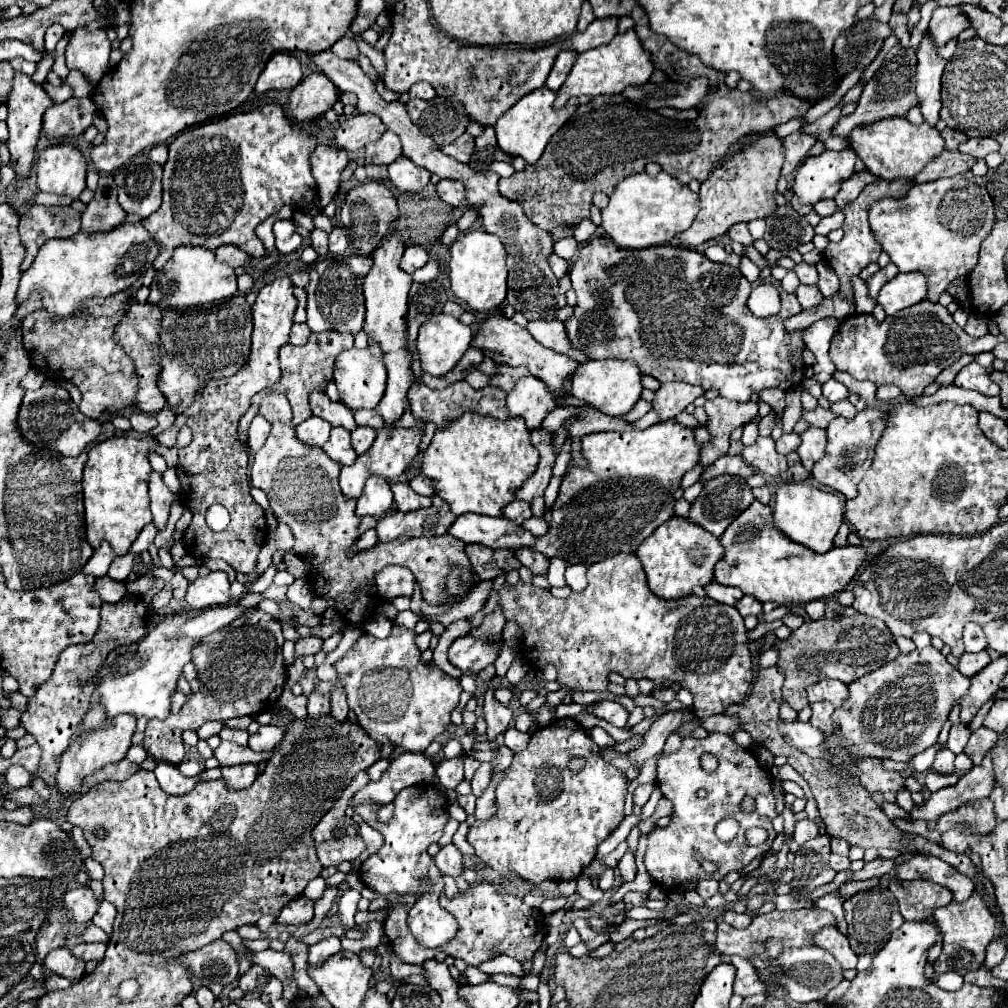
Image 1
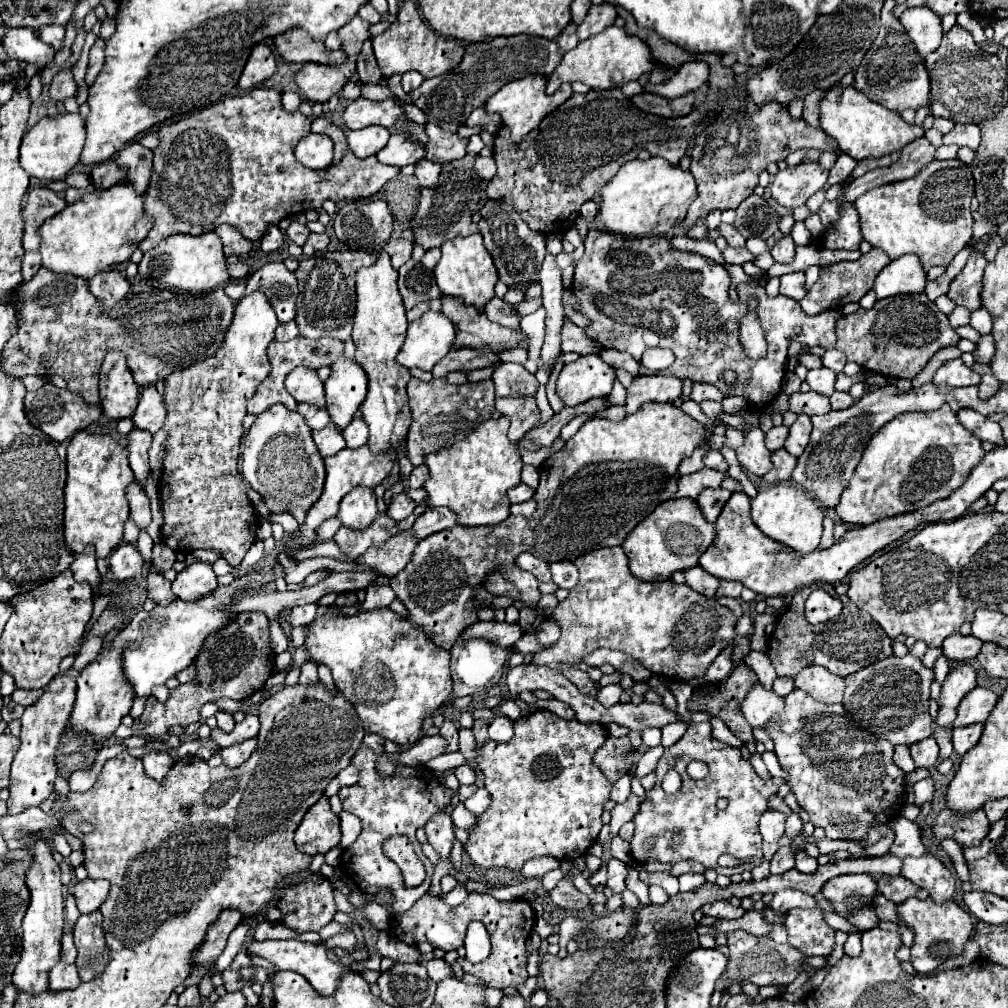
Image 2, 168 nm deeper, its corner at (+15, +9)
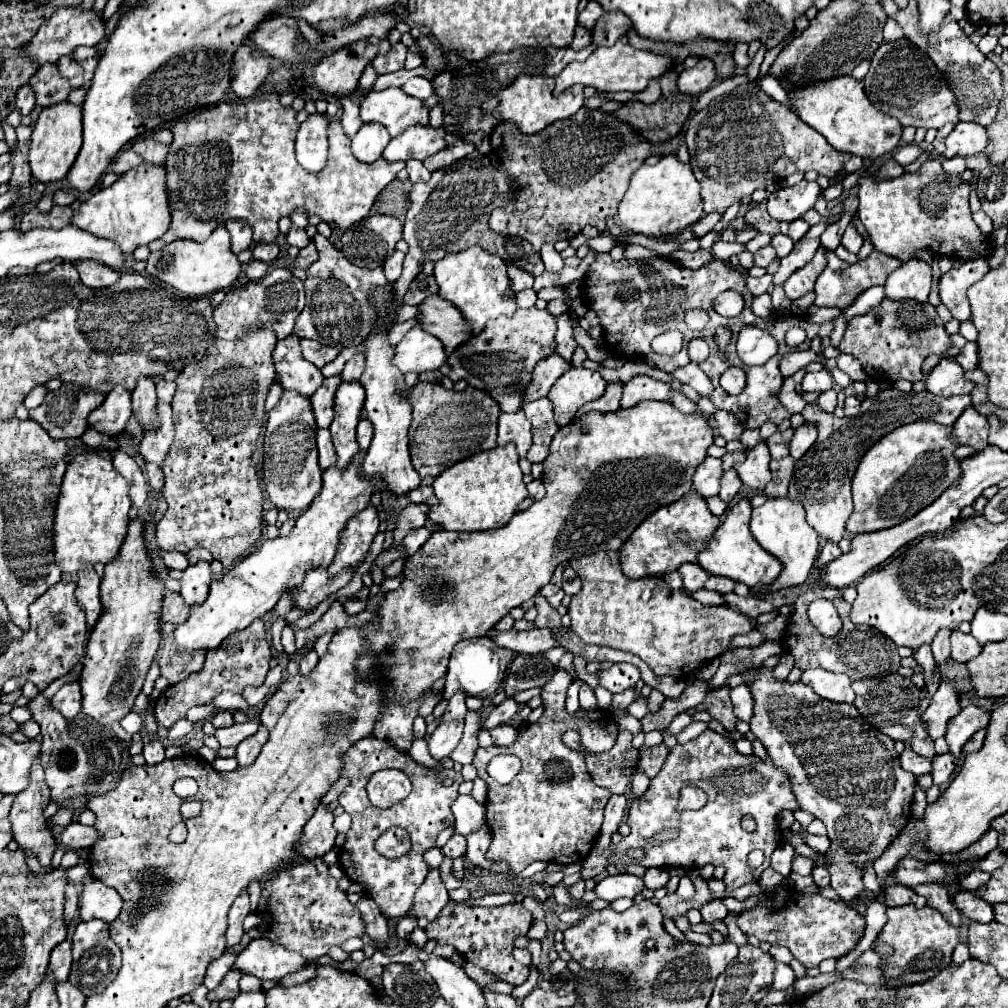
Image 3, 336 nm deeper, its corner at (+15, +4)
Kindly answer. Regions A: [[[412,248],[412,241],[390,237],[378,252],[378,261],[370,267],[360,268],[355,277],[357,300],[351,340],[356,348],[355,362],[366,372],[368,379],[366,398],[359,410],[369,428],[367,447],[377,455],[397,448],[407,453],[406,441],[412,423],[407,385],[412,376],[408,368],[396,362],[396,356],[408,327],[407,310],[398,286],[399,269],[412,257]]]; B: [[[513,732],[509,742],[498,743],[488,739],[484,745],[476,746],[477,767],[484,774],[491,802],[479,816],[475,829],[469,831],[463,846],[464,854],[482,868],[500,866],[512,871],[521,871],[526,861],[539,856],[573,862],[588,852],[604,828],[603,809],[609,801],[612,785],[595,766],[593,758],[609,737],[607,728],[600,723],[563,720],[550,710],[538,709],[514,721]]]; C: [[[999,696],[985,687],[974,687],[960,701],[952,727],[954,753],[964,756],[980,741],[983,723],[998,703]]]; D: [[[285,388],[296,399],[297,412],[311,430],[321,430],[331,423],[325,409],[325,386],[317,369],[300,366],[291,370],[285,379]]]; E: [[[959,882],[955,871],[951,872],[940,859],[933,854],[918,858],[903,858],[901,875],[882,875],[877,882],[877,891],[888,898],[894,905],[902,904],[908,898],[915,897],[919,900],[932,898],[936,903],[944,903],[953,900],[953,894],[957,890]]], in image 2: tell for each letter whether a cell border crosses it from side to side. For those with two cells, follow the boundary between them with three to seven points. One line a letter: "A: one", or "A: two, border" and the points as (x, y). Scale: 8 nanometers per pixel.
A: two, border (382, 250), (389, 255), (391, 265), (398, 271)
B: one
C: two, border (982, 723), (977, 722), (964, 727), (952, 728)
D: two, border (297, 404), (307, 402), (324, 407)
E: two, border (901, 875), (903, 874), (924, 889), (929, 897)

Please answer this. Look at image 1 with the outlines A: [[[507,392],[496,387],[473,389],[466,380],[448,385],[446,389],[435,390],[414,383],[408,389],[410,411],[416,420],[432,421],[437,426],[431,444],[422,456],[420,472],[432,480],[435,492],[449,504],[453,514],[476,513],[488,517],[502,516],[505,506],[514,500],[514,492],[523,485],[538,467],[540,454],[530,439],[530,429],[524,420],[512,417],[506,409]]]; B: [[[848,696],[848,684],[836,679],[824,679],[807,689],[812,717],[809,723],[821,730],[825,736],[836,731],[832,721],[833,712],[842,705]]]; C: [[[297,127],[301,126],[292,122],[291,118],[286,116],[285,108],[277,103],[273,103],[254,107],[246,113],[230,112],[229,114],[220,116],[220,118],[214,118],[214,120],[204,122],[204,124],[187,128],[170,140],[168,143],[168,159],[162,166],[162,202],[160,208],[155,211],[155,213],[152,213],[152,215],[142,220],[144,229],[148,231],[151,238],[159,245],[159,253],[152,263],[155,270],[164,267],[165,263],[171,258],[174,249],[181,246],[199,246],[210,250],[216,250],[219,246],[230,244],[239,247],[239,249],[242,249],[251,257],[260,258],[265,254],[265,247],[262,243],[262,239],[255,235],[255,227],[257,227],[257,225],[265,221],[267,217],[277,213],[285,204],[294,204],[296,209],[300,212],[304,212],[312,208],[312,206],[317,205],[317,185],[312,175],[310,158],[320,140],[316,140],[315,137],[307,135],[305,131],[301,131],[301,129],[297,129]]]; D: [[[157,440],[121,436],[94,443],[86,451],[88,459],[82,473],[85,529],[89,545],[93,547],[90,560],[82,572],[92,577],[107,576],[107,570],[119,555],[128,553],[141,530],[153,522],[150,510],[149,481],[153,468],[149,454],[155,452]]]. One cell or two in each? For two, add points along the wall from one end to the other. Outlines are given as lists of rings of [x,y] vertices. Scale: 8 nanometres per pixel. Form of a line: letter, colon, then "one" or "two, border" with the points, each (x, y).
A: two, border (510, 416), (497, 419), (478, 412), (468, 411), (463, 412), (454, 420), (438, 428)
B: two, border (810, 703), (828, 701), (836, 707)
C: one
D: two, border (94, 550), (105, 540), (117, 555)

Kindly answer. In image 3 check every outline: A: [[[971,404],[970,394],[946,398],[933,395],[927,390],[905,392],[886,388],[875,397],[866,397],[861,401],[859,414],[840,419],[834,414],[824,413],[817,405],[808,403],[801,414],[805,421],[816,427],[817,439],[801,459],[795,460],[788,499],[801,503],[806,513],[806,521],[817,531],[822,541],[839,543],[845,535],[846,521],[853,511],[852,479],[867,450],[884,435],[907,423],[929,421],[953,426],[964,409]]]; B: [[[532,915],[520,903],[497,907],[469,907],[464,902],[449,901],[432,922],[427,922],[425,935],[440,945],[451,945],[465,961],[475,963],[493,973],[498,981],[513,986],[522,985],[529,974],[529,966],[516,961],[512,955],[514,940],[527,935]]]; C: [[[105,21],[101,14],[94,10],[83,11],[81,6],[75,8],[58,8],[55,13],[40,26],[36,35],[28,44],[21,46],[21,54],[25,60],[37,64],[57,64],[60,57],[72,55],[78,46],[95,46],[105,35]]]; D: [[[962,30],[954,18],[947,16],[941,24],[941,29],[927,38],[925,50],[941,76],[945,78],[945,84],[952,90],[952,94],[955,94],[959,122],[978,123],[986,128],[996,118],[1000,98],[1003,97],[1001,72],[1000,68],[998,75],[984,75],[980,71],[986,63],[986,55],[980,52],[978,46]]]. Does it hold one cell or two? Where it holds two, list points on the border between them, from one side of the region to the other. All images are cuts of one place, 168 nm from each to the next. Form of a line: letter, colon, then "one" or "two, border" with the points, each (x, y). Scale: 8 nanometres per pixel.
A: one
B: one
C: one
D: one

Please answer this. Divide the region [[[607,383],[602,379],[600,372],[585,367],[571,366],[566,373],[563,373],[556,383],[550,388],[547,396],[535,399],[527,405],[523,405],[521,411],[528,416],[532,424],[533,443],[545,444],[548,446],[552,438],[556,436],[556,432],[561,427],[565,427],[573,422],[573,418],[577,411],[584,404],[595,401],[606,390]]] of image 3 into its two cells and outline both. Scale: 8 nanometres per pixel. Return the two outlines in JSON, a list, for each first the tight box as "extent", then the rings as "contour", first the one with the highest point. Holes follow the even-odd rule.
[{"extent":[547,366,607,427],"contour":[[[571,366],[550,388],[547,397],[554,408],[556,423],[565,427],[573,422],[584,404],[595,401],[606,390],[607,383],[600,372]]]},{"extent":[521,396,560,446],"contour":[[[547,396],[535,399],[521,408],[532,424],[533,443],[548,446],[560,429],[554,418],[554,408]]]}]

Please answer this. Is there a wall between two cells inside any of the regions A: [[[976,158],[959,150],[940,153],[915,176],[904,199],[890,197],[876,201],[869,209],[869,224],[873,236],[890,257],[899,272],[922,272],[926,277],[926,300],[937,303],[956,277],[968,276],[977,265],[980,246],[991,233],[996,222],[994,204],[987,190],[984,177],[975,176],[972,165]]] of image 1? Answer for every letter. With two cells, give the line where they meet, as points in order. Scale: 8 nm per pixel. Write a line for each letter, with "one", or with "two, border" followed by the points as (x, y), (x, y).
A: two, border (969, 171), (926, 182), (913, 183)

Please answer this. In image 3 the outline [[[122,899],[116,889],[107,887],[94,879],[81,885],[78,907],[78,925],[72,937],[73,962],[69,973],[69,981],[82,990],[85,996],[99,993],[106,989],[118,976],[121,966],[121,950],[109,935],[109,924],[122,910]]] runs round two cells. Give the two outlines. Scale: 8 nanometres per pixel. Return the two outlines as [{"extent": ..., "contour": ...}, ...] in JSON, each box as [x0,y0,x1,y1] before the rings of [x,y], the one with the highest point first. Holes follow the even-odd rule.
[{"extent":[78,879,122,924],"contour":[[[94,879],[81,885],[78,920],[101,919],[110,924],[122,910],[122,899],[116,889]]]},{"extent":[69,919,121,996],"contour":[[[101,919],[90,921],[78,920],[72,937],[73,962],[69,973],[69,981],[82,990],[85,996],[99,993],[106,989],[118,976],[121,966],[121,950],[109,935],[109,924]]]}]

